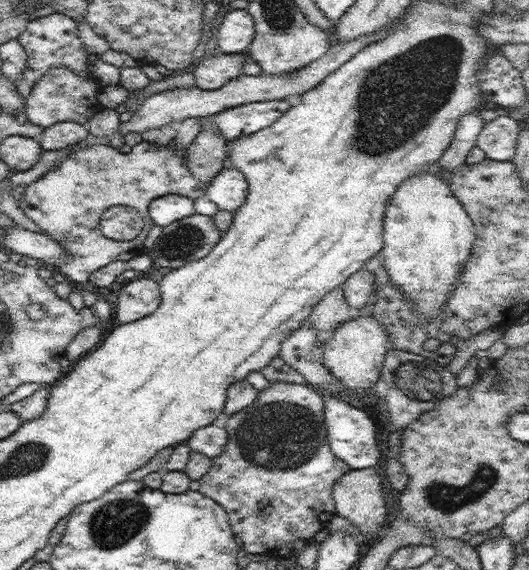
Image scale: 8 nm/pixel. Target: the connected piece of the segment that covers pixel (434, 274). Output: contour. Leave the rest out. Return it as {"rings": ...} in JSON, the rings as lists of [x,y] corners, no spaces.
{"rings":[[[429,172],[414,173],[389,200],[383,229],[384,246],[378,256],[389,279],[413,301],[420,317],[440,315],[456,289],[476,237],[473,220],[453,195],[449,180]]]}

